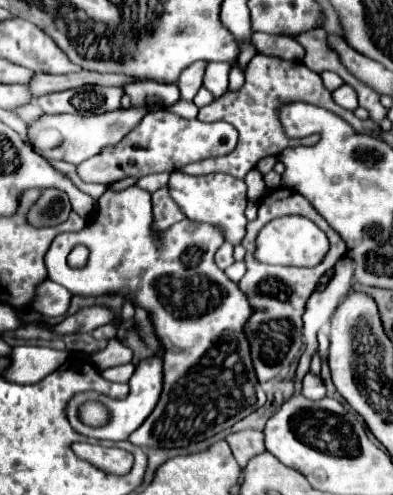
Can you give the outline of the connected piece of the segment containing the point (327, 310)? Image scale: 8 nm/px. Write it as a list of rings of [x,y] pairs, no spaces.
[[[342,257],[334,266],[334,274],[330,283],[322,291],[314,291],[306,301],[304,311],[304,335],[306,335],[306,351],[300,359],[296,371],[296,383],[300,383],[302,375],[310,369],[310,357],[318,349],[316,331],[332,317],[340,299],[350,291],[350,277],[354,275],[354,261],[350,257]]]

